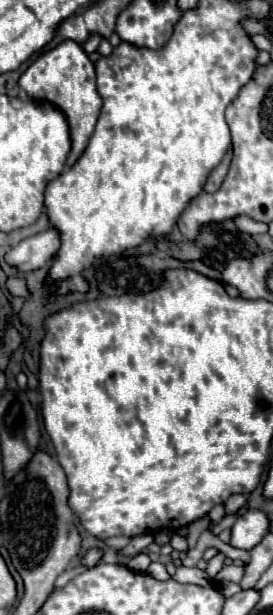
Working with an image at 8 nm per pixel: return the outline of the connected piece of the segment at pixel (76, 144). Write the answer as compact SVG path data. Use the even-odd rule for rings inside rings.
M71 39L59 43L55 49L49 49L41 53L19 77L19 87L31 97L31 99L45 99L57 105L69 121L71 127L71 153L67 157L67 165L73 165L77 157L83 153L85 145L89 143L89 137L95 129L99 111L101 111L101 97L95 87L95 67L83 47Z

